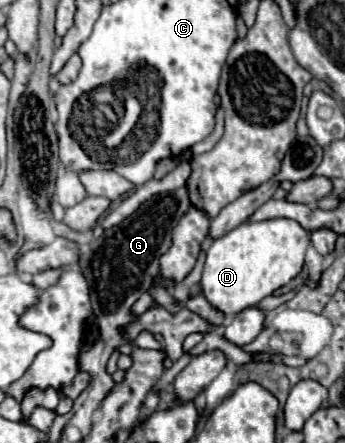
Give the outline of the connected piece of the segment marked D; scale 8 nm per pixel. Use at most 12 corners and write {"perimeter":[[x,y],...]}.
{"perimeter":[[248,221],[212,243],[202,295],[236,315],[294,279],[310,233]]}

